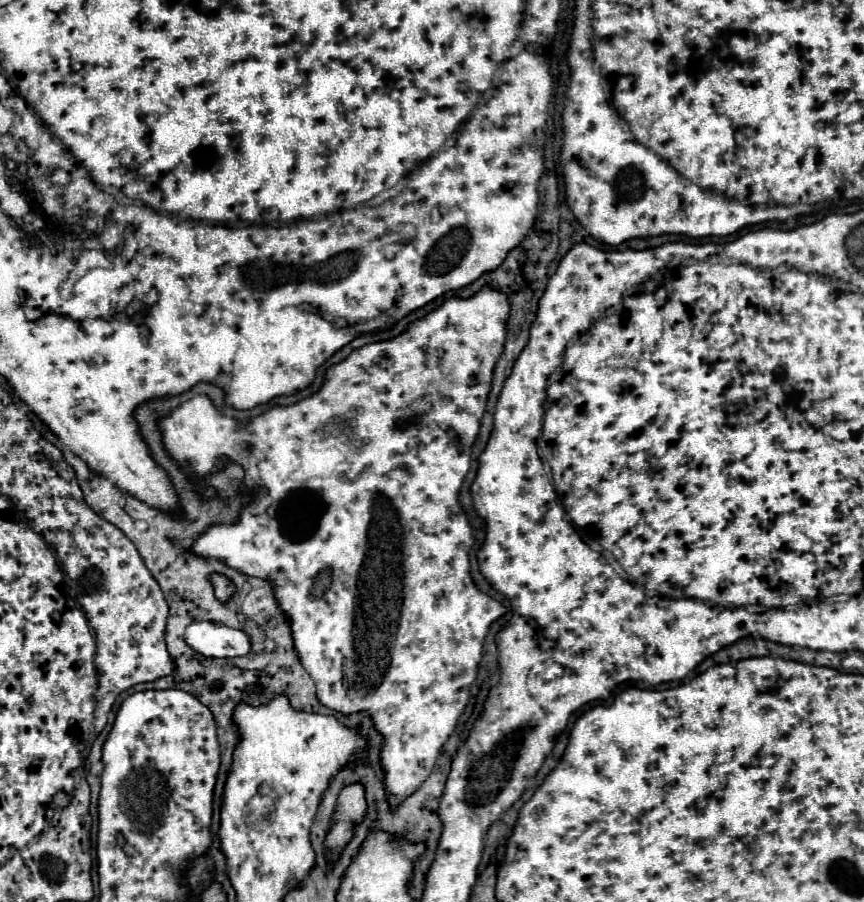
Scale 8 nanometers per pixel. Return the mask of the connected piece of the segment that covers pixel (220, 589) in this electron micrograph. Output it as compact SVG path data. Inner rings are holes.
M213 574L211 582L213 582L213 588L215 588L215 596L219 600L227 600L233 594L233 590L235 590L233 584L225 576L221 576L221 574Z

